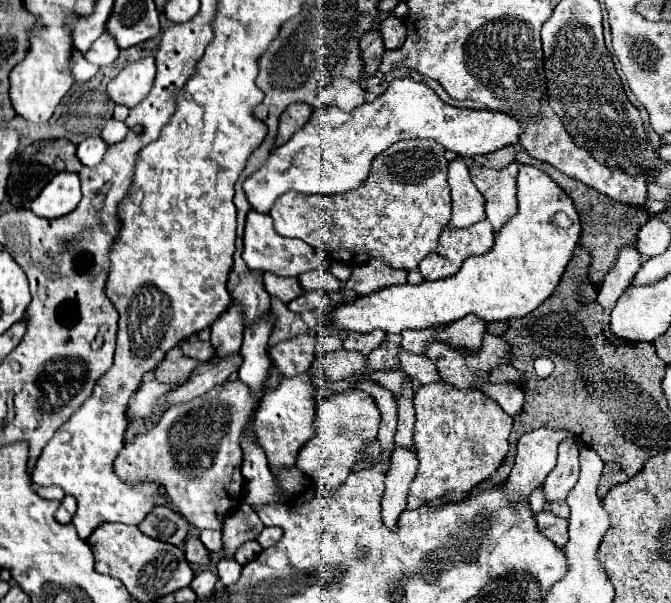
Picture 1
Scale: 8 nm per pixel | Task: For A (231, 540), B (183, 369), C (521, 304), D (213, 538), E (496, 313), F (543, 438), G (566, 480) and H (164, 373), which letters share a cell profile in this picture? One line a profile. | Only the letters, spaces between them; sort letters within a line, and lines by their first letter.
A
B H
C E
D
F
G

